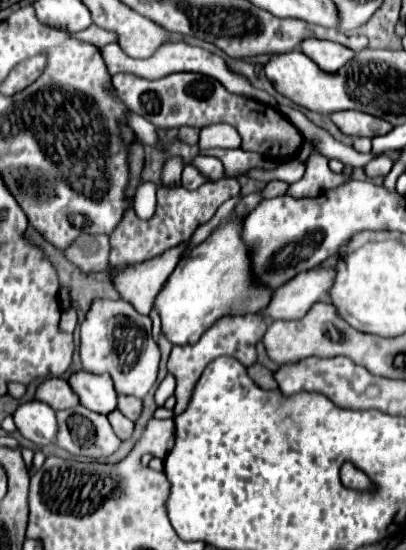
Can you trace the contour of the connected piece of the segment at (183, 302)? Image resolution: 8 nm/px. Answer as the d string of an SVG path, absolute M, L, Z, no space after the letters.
M228 219L224 225L220 225L206 241L196 245L188 255L180 259L180 265L174 269L174 273L168 277L164 287L154 299L154 309L158 311L162 319L162 335L166 341L172 345L194 345L202 333L220 317L224 315L234 315L234 313L262 313L270 305L270 291L252 283L252 273L250 273L250 263L248 263L248 251L240 239L242 231L242 219L232 221Z

